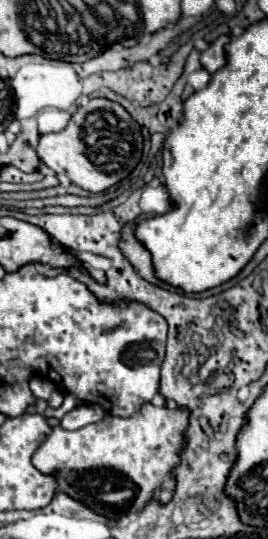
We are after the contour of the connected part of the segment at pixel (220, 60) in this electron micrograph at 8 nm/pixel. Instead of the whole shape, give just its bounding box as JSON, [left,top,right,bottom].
[200,35,230,73]

